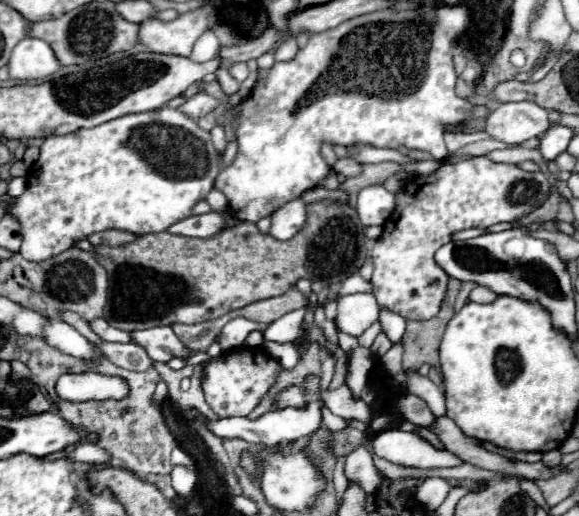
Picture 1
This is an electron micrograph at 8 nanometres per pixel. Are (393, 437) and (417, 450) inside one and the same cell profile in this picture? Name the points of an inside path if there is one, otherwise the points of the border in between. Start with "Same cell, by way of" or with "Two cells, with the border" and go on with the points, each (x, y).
Same cell, by way of (402, 448)

